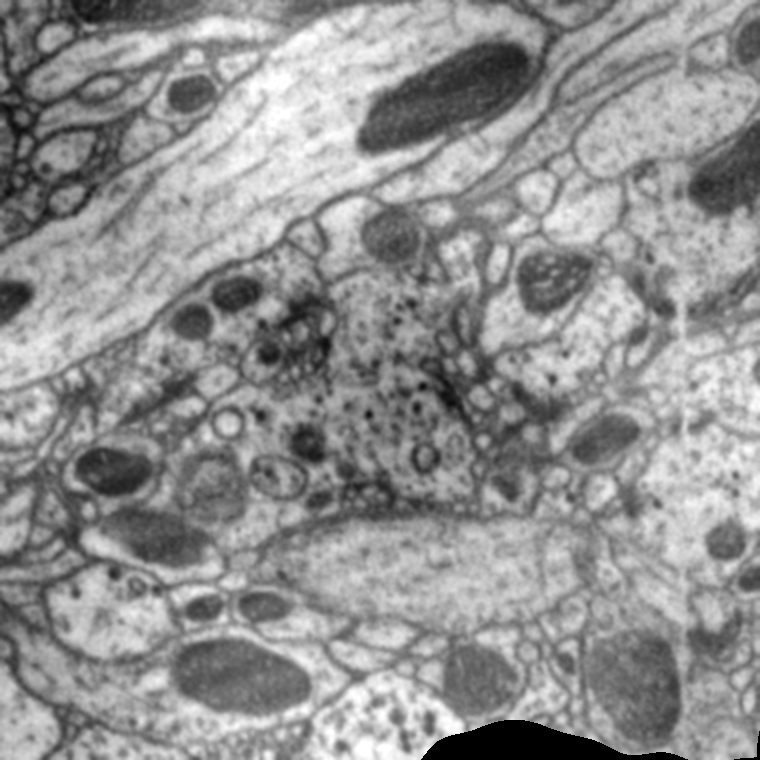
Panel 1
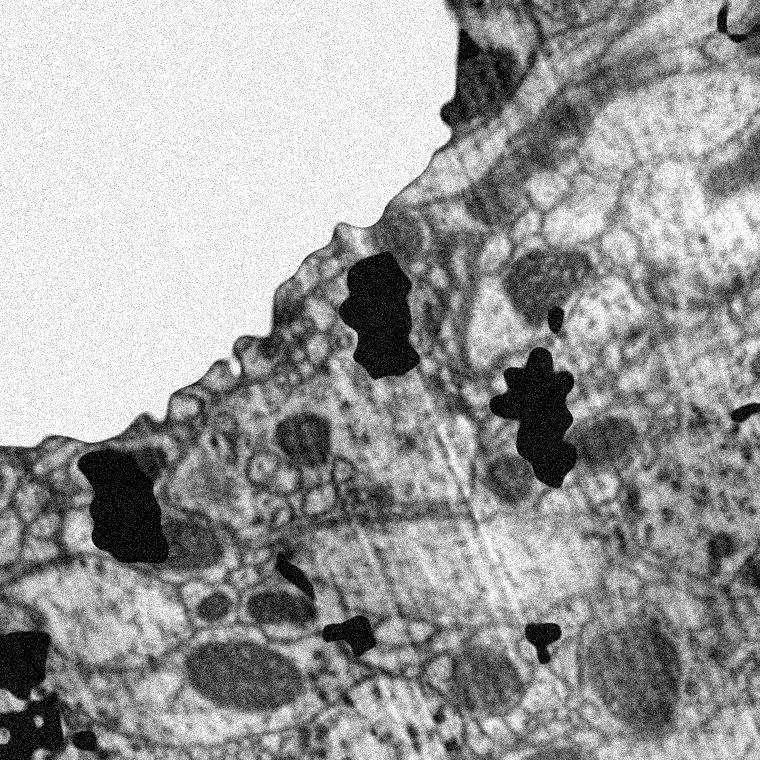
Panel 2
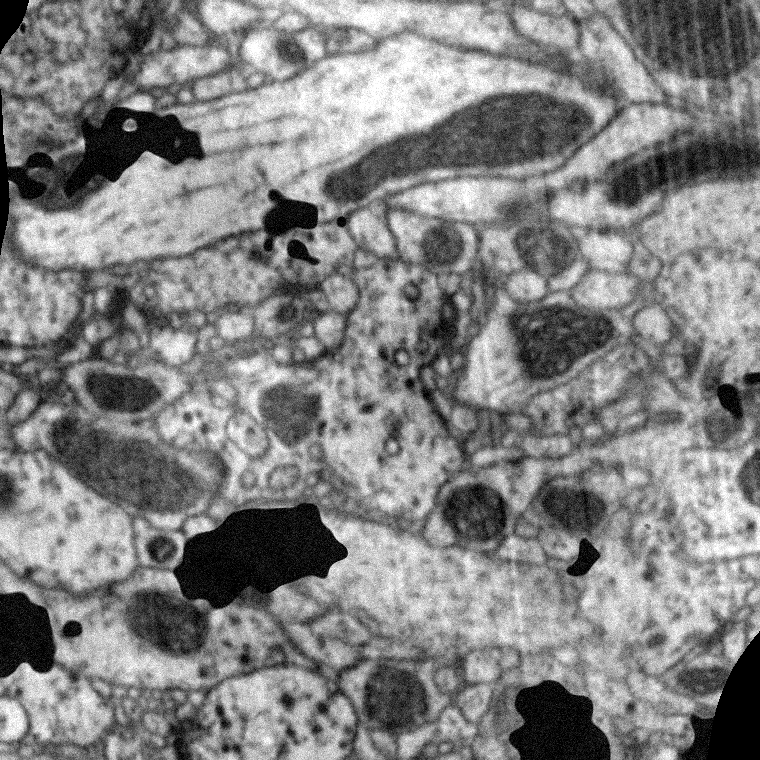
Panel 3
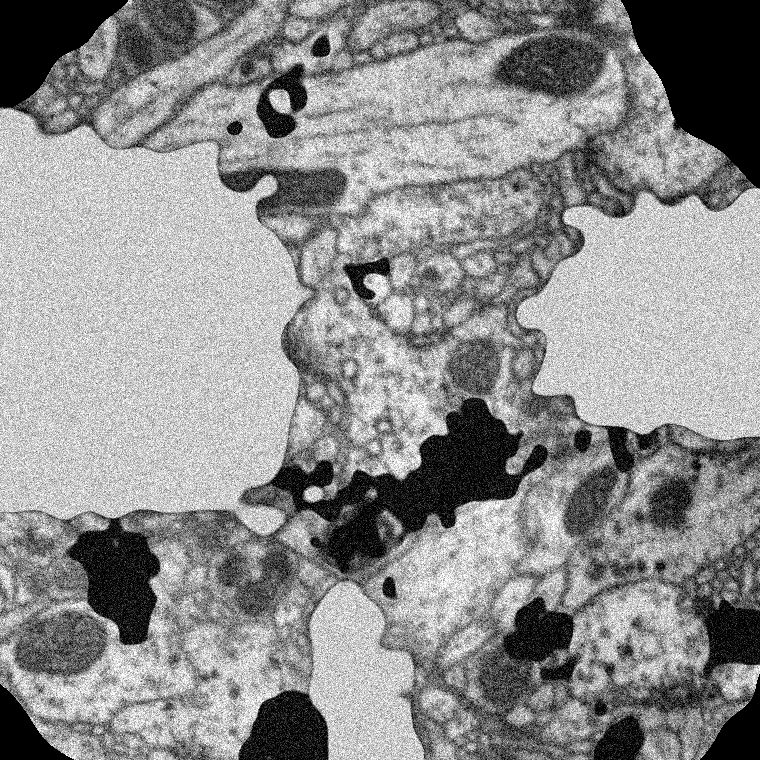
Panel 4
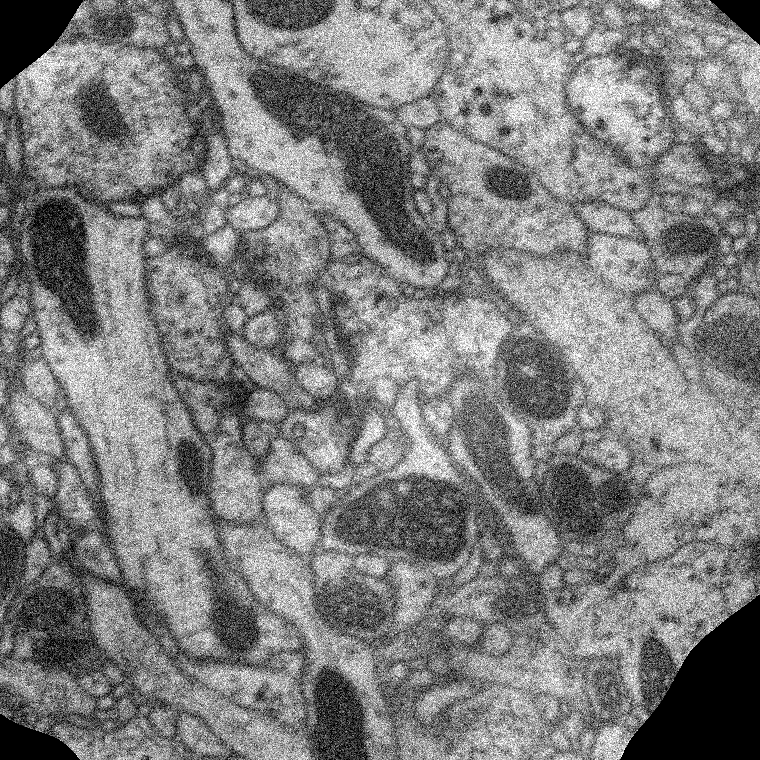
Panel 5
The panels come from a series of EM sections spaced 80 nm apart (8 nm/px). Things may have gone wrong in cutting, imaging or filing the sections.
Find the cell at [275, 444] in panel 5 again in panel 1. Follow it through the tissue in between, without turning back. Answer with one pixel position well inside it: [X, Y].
[304, 236]

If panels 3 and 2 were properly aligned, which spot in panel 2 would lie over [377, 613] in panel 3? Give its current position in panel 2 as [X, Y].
[446, 603]

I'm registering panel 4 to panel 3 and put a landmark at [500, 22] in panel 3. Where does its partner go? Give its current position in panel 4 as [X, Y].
[111, 114]

